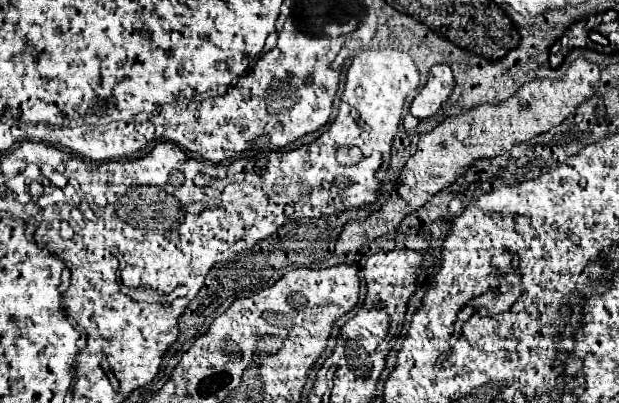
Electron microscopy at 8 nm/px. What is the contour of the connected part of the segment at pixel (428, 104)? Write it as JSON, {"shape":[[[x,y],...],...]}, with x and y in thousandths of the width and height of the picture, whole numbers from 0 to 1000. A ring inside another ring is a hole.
{"shape":[[[703,161],[693,176],[693,201],[664,256],[664,285],[677,300],[706,285],[712,261],[735,221],[735,196],[725,161]]]}

